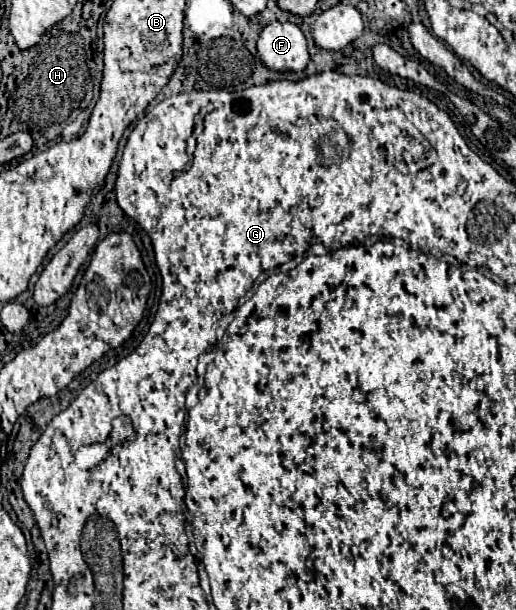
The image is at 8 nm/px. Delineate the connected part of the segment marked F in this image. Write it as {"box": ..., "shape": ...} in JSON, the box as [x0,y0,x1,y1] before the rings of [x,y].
{"box":[257,20,309,72],"shape":[[[275,20],[267,24],[257,40],[257,52],[267,68],[279,72],[301,72],[309,62],[305,34],[293,22]]]}

